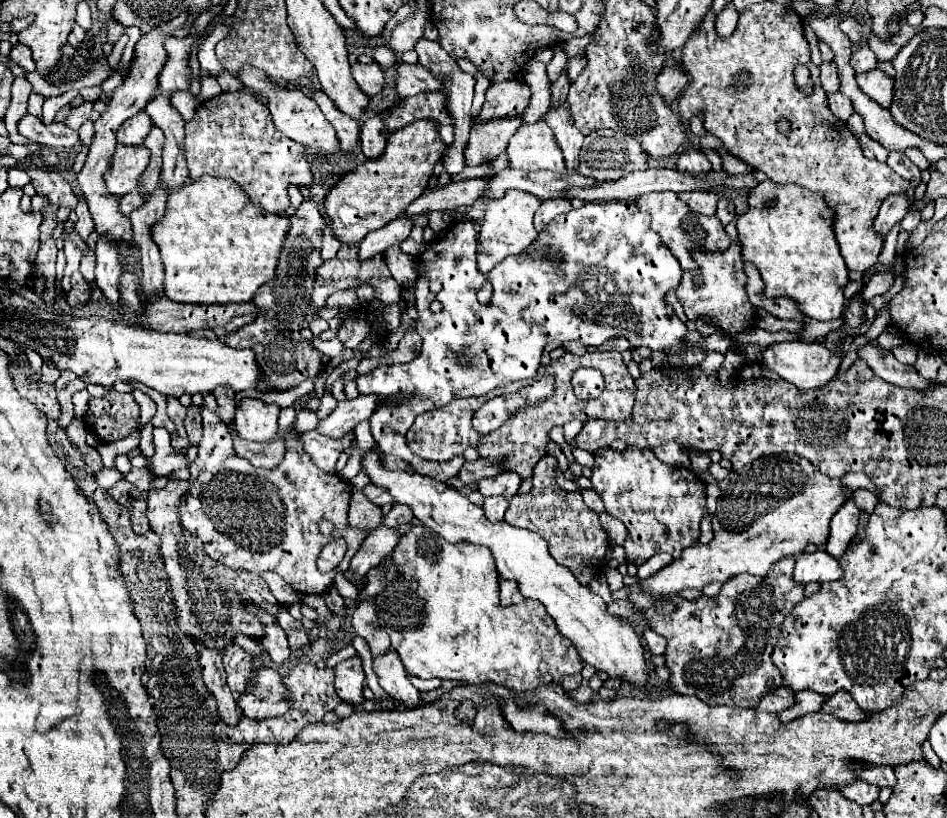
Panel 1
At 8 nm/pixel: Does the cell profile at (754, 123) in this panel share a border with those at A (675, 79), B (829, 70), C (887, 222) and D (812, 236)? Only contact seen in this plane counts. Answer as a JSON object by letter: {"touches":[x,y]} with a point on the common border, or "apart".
{"A":{"touches":[687,83]},"B":{"touches":[821,83]},"C":{"touches":[878,213]},"D":{"touches":[828,205]}}

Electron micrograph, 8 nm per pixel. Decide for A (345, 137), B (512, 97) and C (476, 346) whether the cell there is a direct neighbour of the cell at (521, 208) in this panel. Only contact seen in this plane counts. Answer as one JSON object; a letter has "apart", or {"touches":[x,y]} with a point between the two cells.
{"A":"apart","B":"apart","C":{"touches":[476,249]}}

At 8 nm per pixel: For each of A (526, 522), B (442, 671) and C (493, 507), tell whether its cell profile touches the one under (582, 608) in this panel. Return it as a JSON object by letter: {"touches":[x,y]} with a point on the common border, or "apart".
{"A":{"touches":[547,546]},"B":{"touches":[466,541]},"C":{"touches":[488,518]}}

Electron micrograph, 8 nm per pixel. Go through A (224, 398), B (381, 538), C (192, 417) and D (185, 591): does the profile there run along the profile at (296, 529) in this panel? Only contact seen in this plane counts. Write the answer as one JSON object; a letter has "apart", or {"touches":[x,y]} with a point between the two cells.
{"A":{"touches":[221,419]},"B":{"touches":[356,552]},"C":{"touches":[201,426]},"D":{"touches":[201,541]}}

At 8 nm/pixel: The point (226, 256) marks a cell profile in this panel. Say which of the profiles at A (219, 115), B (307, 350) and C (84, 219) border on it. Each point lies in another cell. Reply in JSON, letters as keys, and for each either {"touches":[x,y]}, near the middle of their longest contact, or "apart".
{"A":{"touches":[242,189]},"B":{"touches":[278,258]},"C":"apart"}

